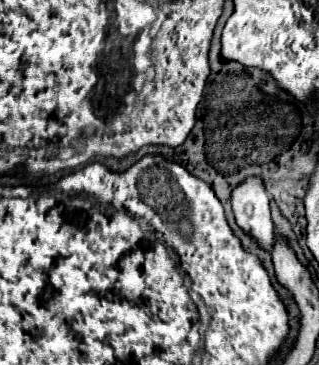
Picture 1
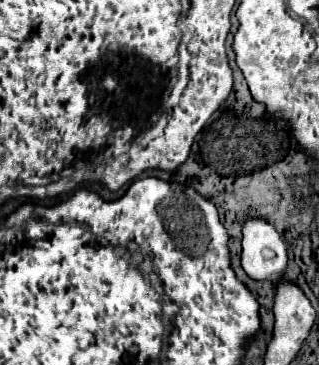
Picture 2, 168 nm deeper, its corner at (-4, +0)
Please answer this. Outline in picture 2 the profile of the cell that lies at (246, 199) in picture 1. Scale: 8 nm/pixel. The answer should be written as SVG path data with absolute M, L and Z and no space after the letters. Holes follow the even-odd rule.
M245 220L241 266L253 280L277 280L287 270L287 248L265 220Z

